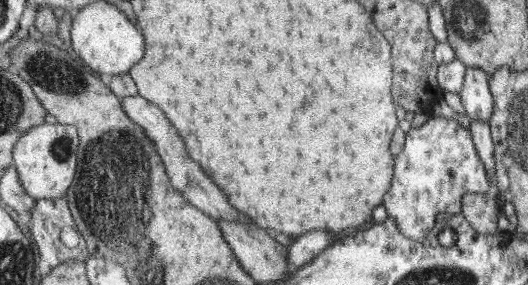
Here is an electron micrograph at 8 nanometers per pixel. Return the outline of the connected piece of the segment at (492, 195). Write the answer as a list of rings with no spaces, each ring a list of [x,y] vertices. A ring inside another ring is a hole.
[[[492,188],[487,193],[465,194],[459,213],[478,233],[493,232],[497,220],[496,197],[496,192]]]

